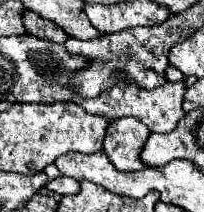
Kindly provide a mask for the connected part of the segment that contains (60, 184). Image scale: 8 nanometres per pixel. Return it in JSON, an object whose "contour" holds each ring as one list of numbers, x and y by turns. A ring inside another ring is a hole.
{"contour":[[59,176,55,180,49,180,45,188,51,190,51,192,67,192,67,194,73,194,73,192,79,190,79,182,73,180,73,178,69,178,69,176]]}

